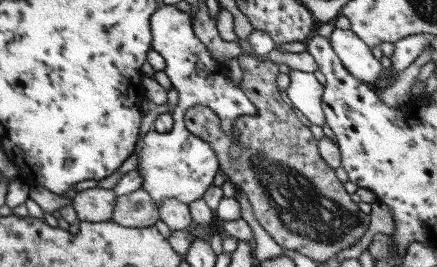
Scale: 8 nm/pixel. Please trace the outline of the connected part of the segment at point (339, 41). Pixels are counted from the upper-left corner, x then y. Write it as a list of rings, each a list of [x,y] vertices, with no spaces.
[[[334,26],[330,34],[330,46],[342,60],[344,68],[362,84],[374,84],[382,74],[382,64],[370,54],[370,48],[348,28],[340,30]]]

